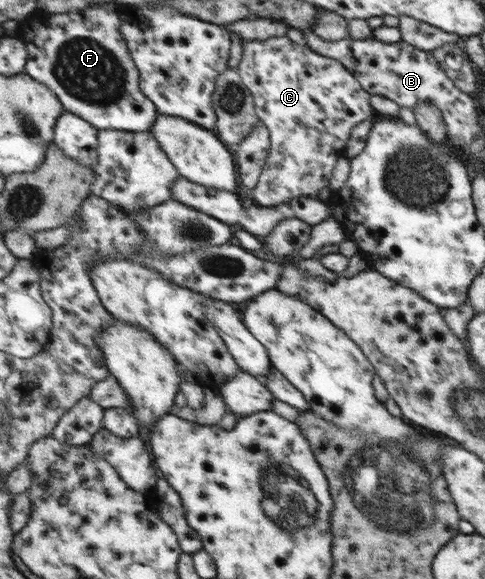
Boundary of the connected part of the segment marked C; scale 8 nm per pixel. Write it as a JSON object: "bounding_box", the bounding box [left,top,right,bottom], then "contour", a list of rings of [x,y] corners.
{"bounding_box":[238,36,372,207],"contour":[[[285,36],[265,40],[244,39],[238,71],[254,97],[257,116],[266,124],[271,138],[271,151],[260,181],[251,191],[254,204],[274,207],[302,196],[317,198],[320,190],[331,183],[338,160],[346,156],[346,144],[352,137],[352,129],[372,118],[371,92],[366,92],[361,81],[342,61],[314,52],[308,44],[296,44]]]}

